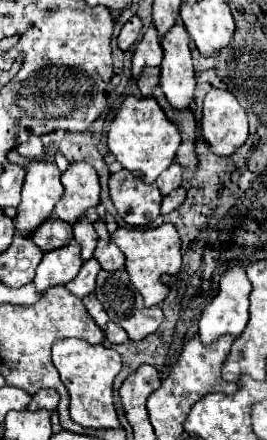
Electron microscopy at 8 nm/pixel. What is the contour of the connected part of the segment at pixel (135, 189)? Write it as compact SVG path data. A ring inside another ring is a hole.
M126 169L110 175L108 179L110 199L118 215L132 227L146 227L160 215L162 195L156 183L148 185L142 179L132 177Z

